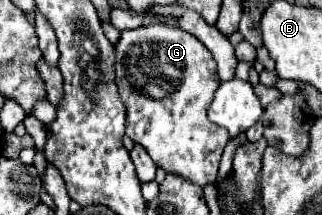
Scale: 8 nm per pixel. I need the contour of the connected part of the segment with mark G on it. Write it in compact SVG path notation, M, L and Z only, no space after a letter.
M148 24L122 32L114 54L116 84L126 106L126 136L144 146L164 172L178 174L198 186L212 184L228 142L226 130L218 130L206 116L210 98L220 86L210 50L184 30Z

